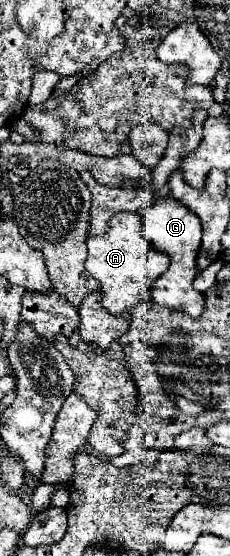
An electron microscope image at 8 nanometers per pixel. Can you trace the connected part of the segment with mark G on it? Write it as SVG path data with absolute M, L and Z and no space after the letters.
M171 196L161 198L143 212L143 230L145 230L145 236L153 242L153 246L157 250L163 250L171 258L169 270L165 274L161 274L161 278L157 278L157 282L153 282L151 298L161 306L181 310L181 312L189 314L191 318L199 318L203 312L205 298L201 292L197 292L193 288L193 280L199 274L197 256L199 244L201 244L201 222L199 222L197 214L193 214L187 206L183 206L181 202L177 202Z

